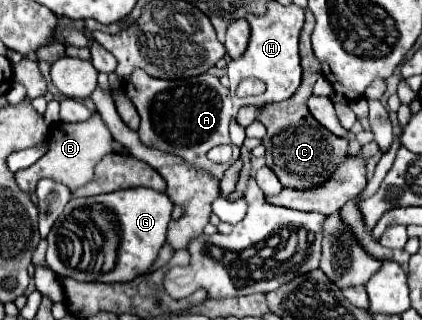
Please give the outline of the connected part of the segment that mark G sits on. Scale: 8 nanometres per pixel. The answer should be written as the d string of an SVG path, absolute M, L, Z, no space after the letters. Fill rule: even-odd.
M144 186L126 188L126 190L116 190L110 194L100 194L100 204L106 204L106 208L118 216L120 246L118 246L116 266L110 272L98 272L98 274L96 272L82 272L72 264L72 256L68 256L68 252L48 250L46 262L60 278L74 278L78 282L130 282L138 274L144 274L152 266L160 248L164 246L166 228L168 228L170 214L172 214L170 198L164 192L156 192L156 190L150 190Z

